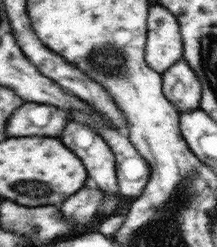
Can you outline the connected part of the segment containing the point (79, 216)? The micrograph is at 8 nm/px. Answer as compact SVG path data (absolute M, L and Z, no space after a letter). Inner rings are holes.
M84 186L62 204L62 212L68 220L76 224L88 224L98 212L100 204L102 204L102 192L96 188Z

